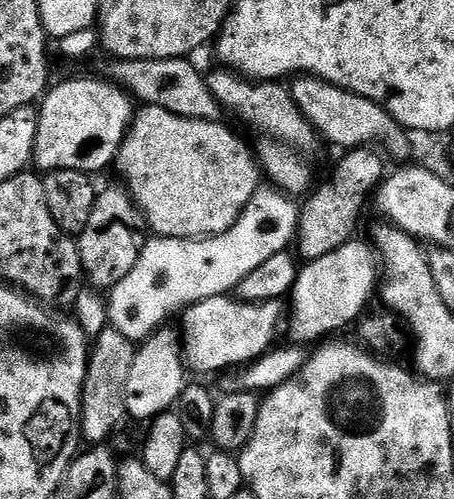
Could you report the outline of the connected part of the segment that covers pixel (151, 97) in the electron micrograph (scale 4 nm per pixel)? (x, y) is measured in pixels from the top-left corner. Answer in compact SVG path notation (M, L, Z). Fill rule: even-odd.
M170 58L169 60L115 60L110 63L106 77L122 88L132 99L138 100L143 106L156 106L170 114L176 114L182 118L193 120L205 120L206 122L217 122L221 118L221 107L216 98L211 95L204 75L199 75L197 67L187 58Z

